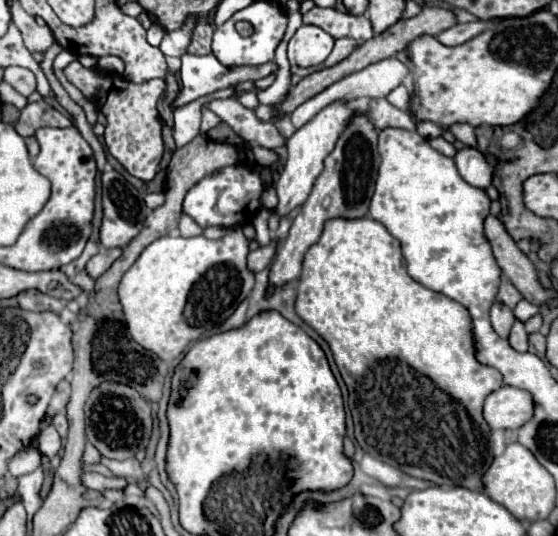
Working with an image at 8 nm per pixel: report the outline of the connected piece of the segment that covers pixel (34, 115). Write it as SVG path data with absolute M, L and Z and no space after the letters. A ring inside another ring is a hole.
M32 102L28 104L22 112L20 118L16 122L16 132L26 140L26 146L30 150L30 144L34 144L34 132L38 128L44 126L56 126L56 128L66 128L68 126L68 118L64 114L60 114L58 110L54 110L52 106L48 106L46 102Z

